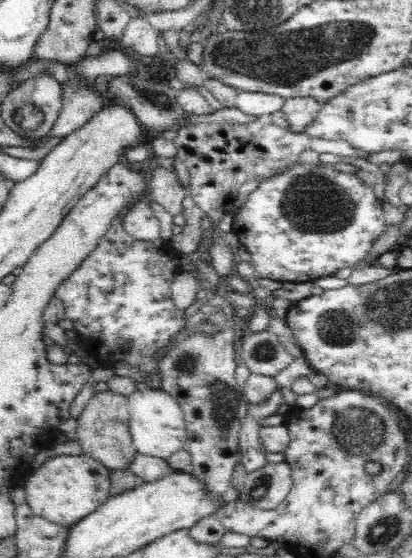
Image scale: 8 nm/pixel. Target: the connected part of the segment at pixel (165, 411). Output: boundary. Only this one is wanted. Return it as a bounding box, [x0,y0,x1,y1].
[127,389,187,460]

